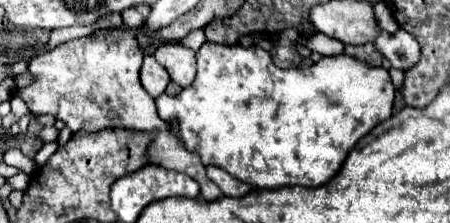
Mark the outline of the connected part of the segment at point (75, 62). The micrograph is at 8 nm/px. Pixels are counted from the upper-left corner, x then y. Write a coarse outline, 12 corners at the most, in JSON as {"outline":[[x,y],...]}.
{"outline":[[129,30],[59,44],[19,88],[73,134],[155,132],[153,166],[221,190],[157,116]]}

